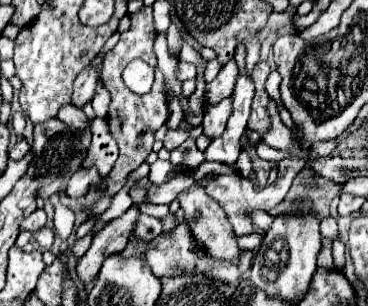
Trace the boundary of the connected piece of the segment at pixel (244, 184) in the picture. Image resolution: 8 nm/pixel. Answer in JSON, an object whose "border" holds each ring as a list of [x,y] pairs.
{"border":[[[286,156],[280,162],[276,182],[272,186],[268,186],[268,188],[254,190],[252,184],[248,184],[248,178],[240,178],[240,176],[218,176],[218,180],[212,180],[212,182],[206,184],[206,194],[212,196],[214,200],[218,200],[218,204],[224,208],[224,212],[228,216],[228,222],[232,224],[236,236],[244,236],[244,234],[250,234],[252,228],[254,228],[254,222],[252,222],[250,212],[252,210],[270,210],[270,208],[278,206],[284,200],[284,196],[286,196],[286,192],[288,192],[288,188],[292,184],[292,180],[294,180],[294,176],[304,166],[306,166],[306,156]]]}

